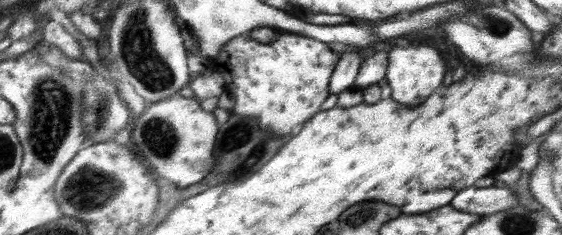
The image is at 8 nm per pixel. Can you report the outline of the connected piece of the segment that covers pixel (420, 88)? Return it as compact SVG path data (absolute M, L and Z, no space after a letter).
M419 43L417 47L393 47L389 52L386 81L391 87L391 99L403 103L407 107L417 107L423 103L437 87L443 84L443 76L447 67L437 47L432 43Z

